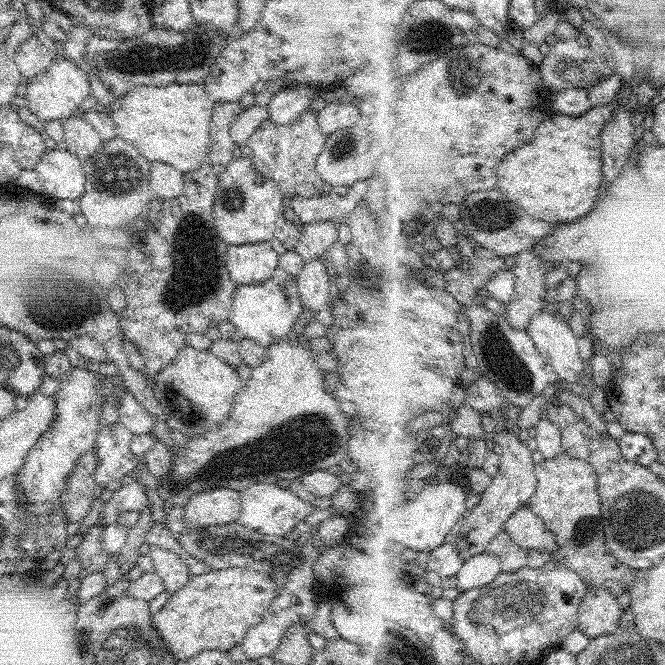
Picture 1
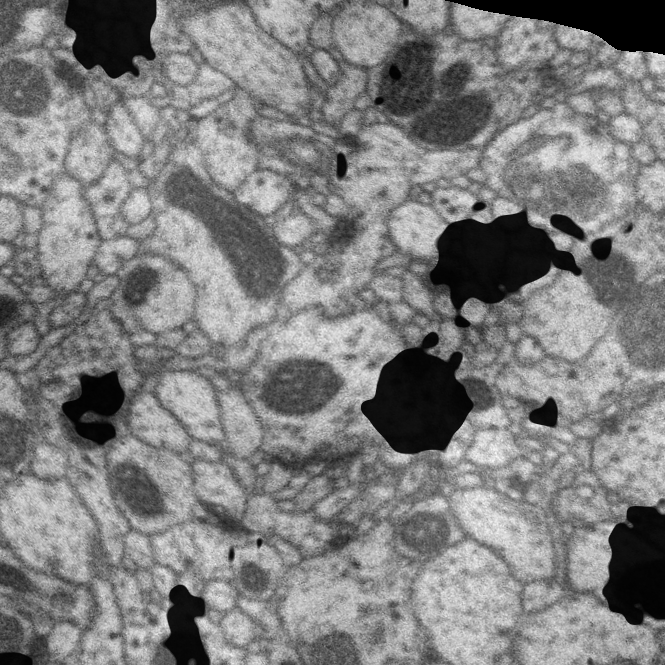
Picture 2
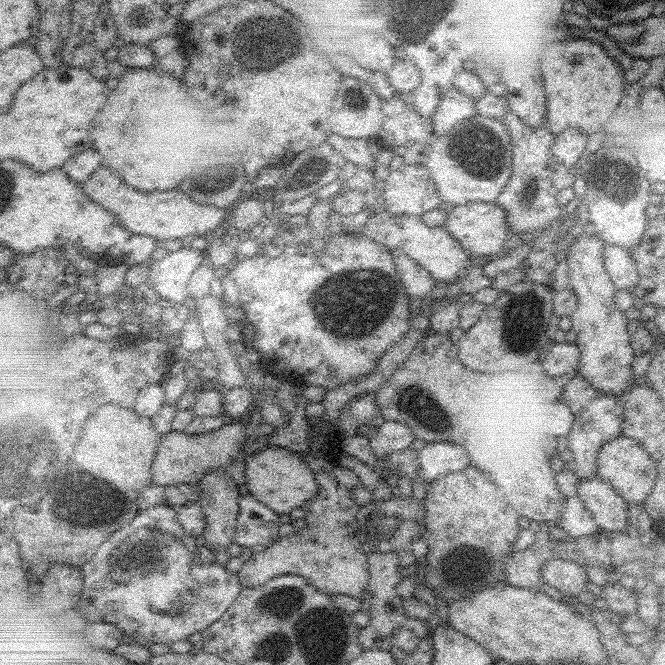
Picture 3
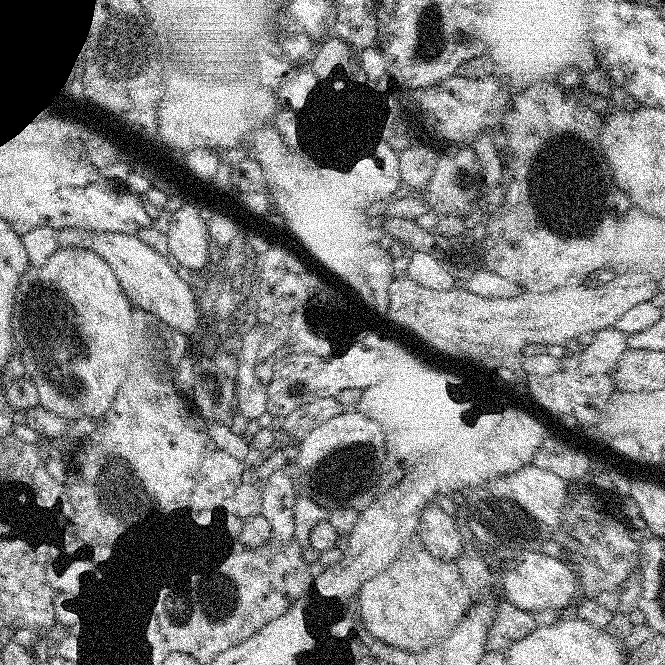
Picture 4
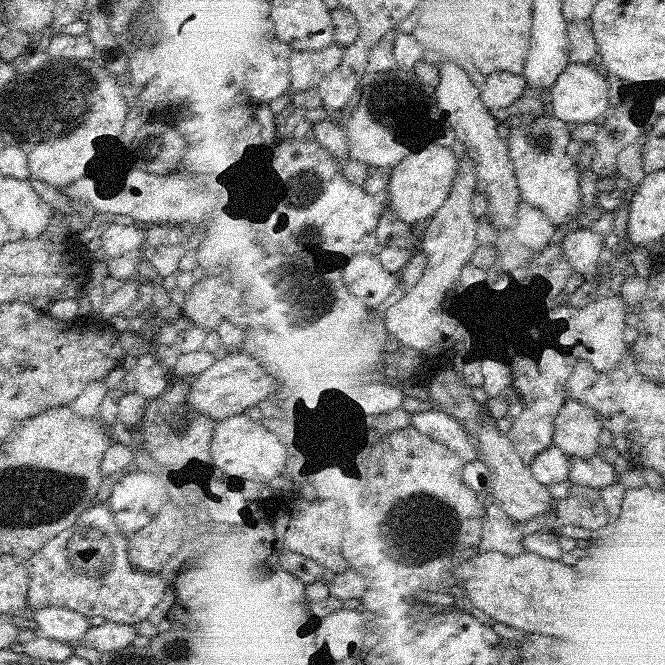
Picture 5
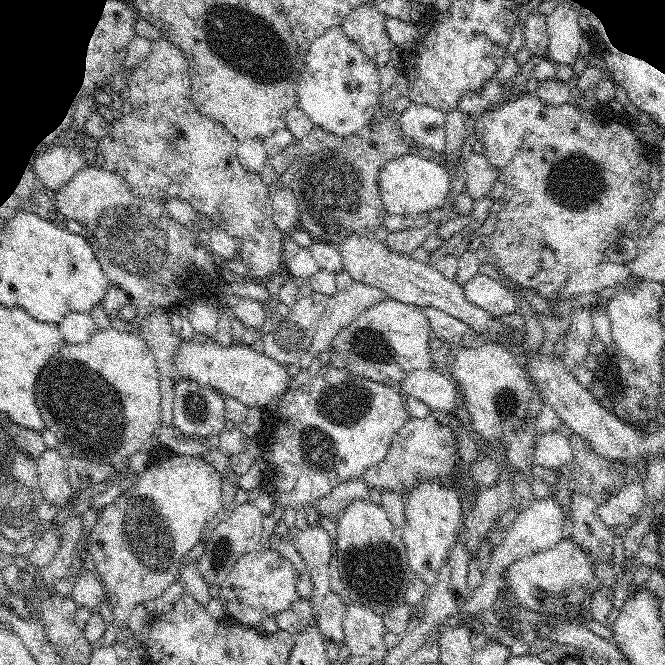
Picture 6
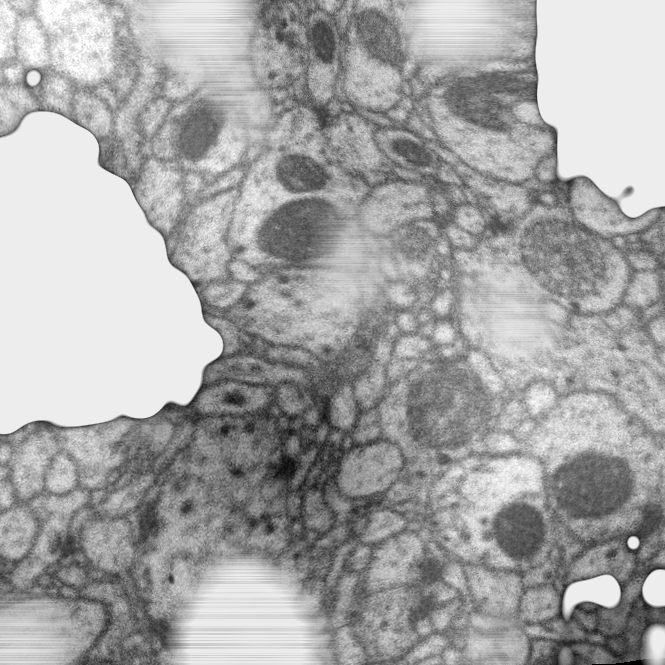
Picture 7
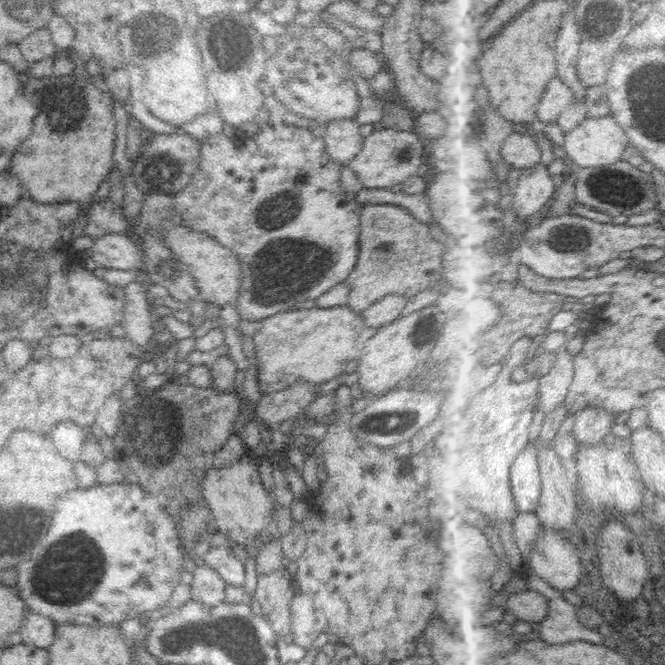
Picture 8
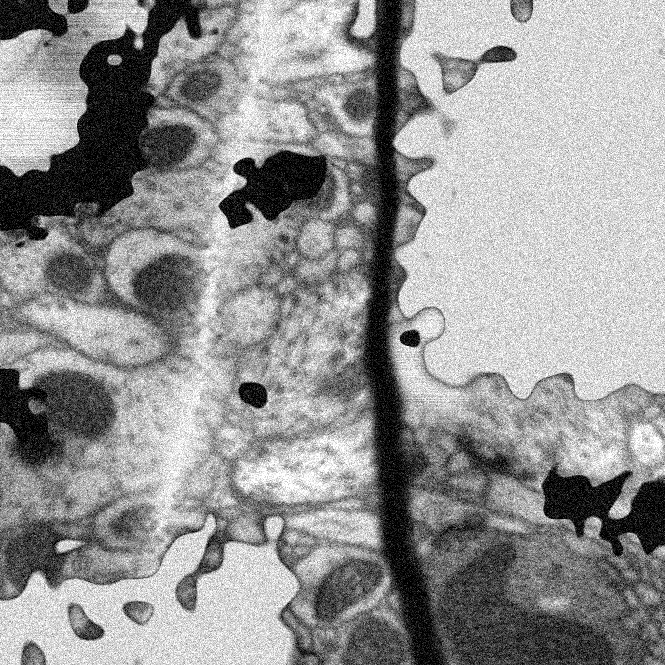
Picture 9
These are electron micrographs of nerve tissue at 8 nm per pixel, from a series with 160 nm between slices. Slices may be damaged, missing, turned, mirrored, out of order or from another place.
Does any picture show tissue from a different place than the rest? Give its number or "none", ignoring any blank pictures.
9

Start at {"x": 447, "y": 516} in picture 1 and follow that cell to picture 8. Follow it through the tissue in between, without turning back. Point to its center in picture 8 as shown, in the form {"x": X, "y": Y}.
{"x": 239, "y": 504}

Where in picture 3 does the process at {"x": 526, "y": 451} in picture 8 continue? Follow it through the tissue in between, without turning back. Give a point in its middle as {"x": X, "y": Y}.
{"x": 576, "y": 520}

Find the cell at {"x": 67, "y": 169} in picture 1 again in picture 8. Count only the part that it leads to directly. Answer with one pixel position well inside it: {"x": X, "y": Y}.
{"x": 598, "y": 141}

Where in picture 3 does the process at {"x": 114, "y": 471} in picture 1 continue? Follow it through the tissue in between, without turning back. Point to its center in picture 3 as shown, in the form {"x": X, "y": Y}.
{"x": 597, "y": 417}

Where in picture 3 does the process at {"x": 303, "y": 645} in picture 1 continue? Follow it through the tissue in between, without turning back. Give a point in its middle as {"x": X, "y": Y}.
{"x": 385, "y": 611}

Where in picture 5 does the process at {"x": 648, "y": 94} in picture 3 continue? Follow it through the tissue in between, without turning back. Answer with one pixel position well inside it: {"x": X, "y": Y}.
{"x": 581, "y": 46}

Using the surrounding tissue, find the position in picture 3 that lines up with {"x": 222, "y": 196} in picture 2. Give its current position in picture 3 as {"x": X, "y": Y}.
{"x": 463, "y": 448}

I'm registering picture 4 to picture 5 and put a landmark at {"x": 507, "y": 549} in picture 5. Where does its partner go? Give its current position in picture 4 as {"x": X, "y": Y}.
{"x": 664, "y": 217}

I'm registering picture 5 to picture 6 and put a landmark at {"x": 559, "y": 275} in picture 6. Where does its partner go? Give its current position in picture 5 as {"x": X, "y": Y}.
{"x": 447, "y": 444}

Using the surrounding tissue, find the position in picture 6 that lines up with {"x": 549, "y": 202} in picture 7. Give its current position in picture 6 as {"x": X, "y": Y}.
{"x": 112, "y": 298}

